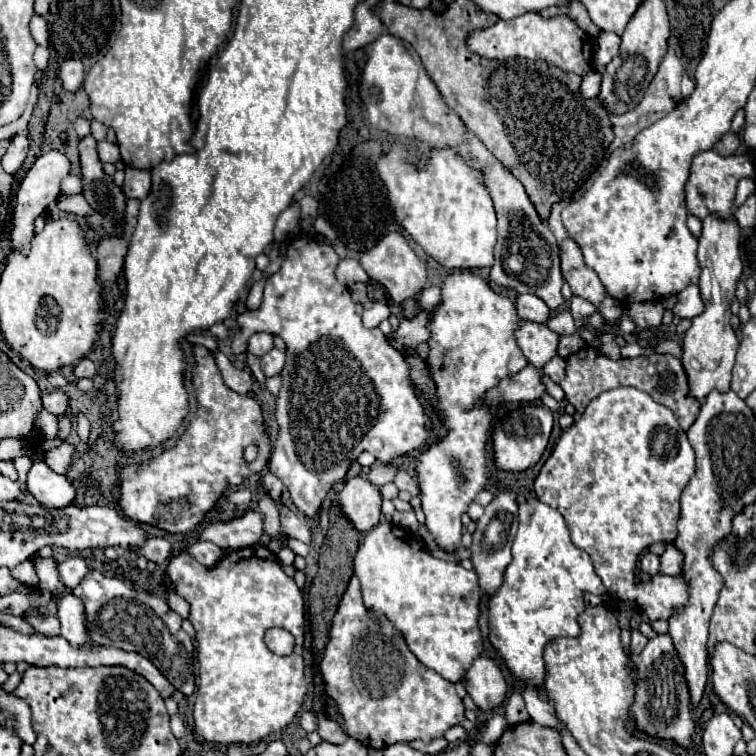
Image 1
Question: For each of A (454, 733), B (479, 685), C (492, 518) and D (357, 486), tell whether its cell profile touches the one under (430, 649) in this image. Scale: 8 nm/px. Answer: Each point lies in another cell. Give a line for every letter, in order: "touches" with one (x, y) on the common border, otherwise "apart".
A: apart
B: touches (470, 666)
C: touches (478, 580)
D: touches (372, 527)

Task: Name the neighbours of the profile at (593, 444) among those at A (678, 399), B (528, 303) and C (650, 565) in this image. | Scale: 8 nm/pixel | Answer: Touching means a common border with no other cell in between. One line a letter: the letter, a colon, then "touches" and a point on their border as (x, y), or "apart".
A: touches (644, 392)
B: apart
C: touches (639, 558)

